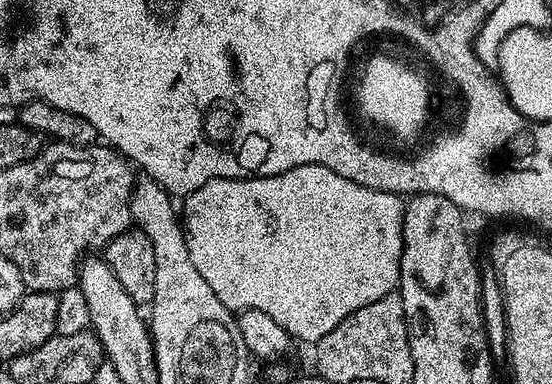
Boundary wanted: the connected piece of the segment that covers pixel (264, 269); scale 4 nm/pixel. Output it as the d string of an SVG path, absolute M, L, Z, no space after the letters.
M306 164L297 166L288 172L273 174L272 176L254 176L248 180L230 180L229 178L217 178L205 182L197 190L190 192L181 204L181 223L183 233L187 236L187 245L193 258L193 266L205 282L221 298L221 302L232 312L240 314L247 310L261 310L269 314L278 326L284 328L296 341L311 340L317 342L333 326L337 326L353 310L361 310L361 306L369 306L369 302L377 302L377 298L385 298L385 294L396 291L399 286L399 267L401 266L401 254L403 253L403 209L404 201L394 192L382 192L373 190L369 186L357 186L349 178L341 178L341 174L333 174L325 166Z

